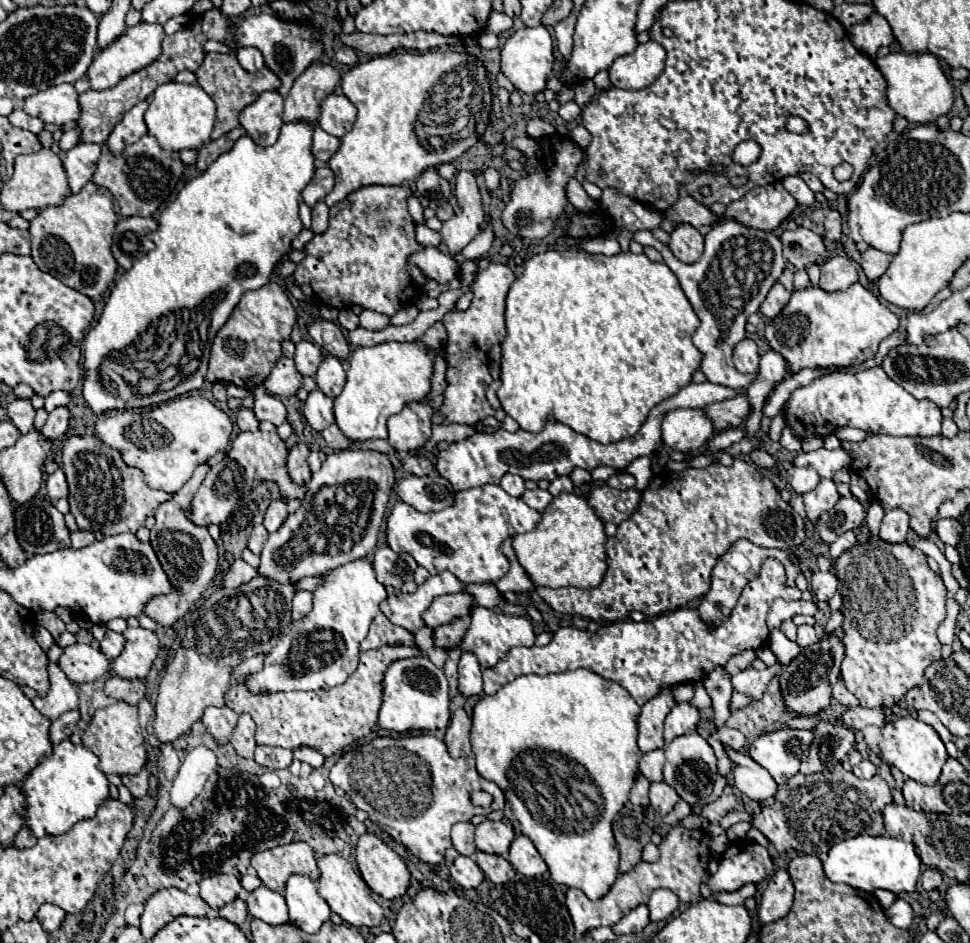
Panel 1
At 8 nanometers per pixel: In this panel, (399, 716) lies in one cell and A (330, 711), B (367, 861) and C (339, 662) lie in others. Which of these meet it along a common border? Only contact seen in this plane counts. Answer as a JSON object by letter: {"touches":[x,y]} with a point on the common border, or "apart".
{"A":{"touches":[382,684]},"B":"apart","C":"apart"}

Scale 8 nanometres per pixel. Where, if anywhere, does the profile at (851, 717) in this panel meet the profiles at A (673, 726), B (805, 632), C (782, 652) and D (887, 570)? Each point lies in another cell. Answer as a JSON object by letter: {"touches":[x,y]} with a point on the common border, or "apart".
{"A":"apart","B":"apart","C":"apart","D":{"touches":[873,707]}}

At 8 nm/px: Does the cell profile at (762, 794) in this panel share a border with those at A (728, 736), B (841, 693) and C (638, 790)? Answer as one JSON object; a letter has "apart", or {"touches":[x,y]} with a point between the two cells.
{"A":{"touches":[735,750]},"B":"apart","C":"apart"}

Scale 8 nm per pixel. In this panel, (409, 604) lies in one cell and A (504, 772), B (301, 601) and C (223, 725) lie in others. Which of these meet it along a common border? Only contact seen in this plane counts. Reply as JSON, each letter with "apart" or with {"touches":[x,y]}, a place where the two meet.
{"A":"apart","B":"apart","C":"apart"}

